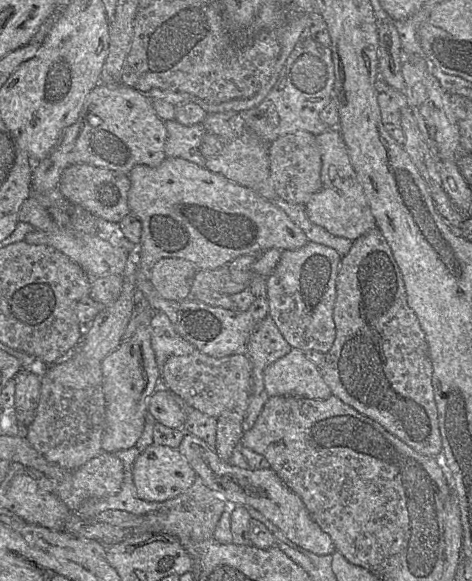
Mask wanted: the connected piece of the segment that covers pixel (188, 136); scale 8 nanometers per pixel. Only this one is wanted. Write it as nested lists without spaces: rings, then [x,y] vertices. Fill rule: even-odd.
[[[176,120],[165,122],[166,141],[165,157],[179,157],[205,167],[205,161],[200,152],[201,139],[205,132],[202,123],[182,125]]]

